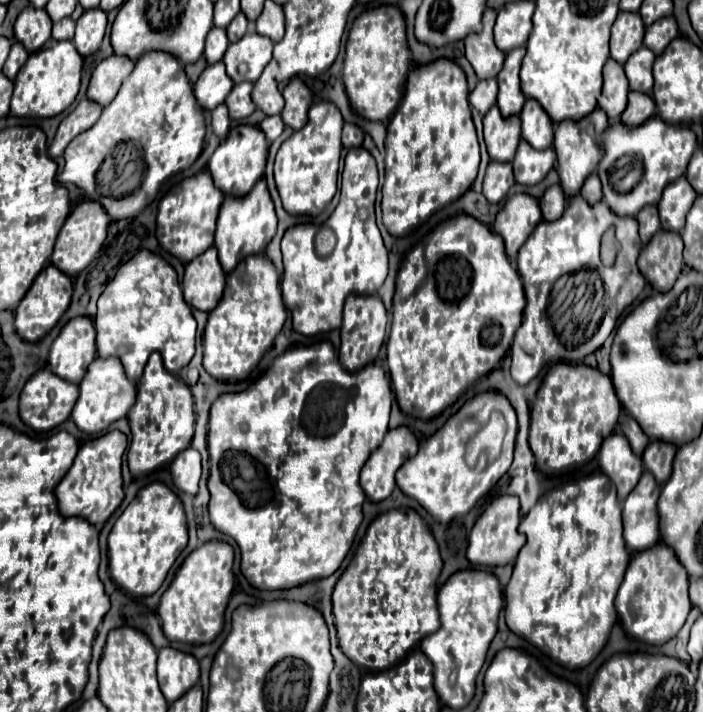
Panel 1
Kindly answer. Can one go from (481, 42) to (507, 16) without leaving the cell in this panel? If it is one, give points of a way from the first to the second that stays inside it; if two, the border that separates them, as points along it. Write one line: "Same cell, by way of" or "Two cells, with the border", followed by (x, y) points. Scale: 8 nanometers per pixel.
Two cells, with the border (497, 12), (497, 19), (493, 28), (493, 36), (495, 44), (498, 46), (498, 49), (500, 49), (500, 51), (503, 51), (505, 54)

